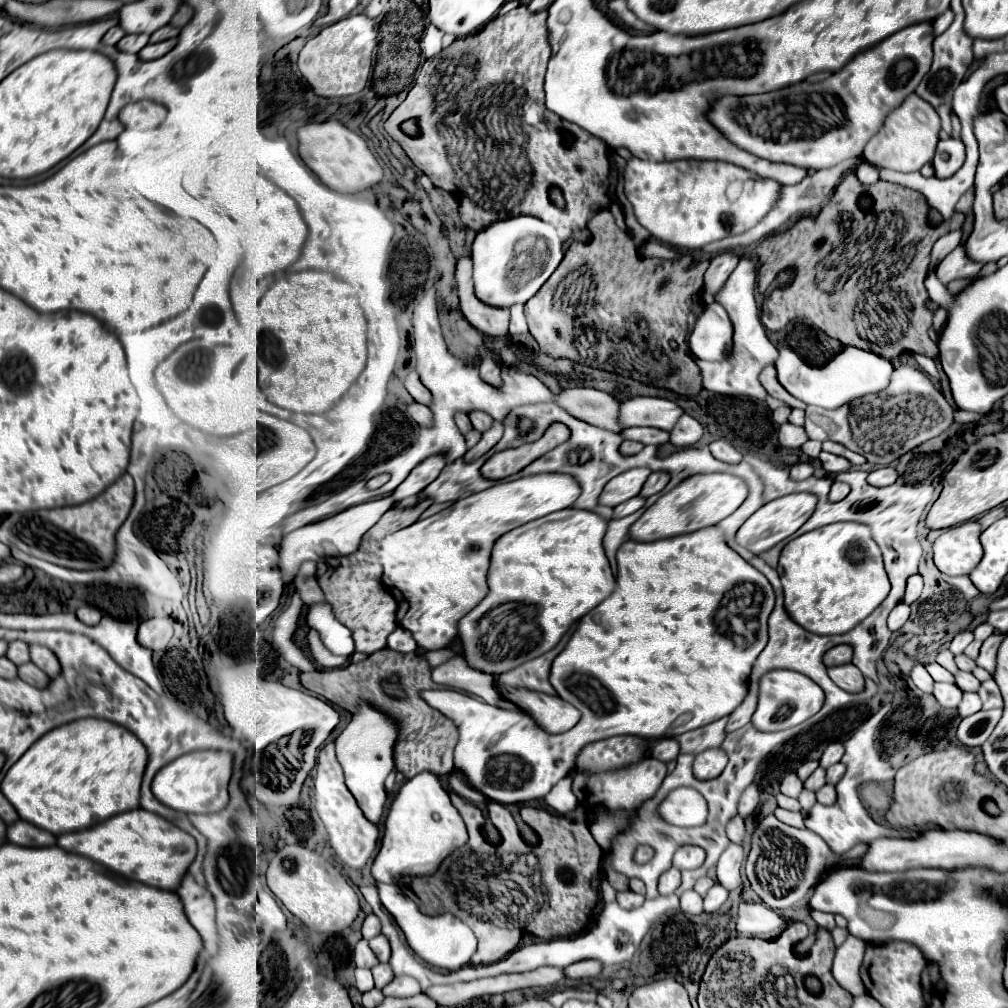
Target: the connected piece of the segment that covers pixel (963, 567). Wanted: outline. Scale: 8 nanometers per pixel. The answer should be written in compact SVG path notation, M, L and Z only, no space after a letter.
M966 521L962 525L946 529L934 541L934 563L946 575L966 575L982 559L980 525Z

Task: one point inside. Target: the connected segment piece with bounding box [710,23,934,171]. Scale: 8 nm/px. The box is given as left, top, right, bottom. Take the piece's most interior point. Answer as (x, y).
(817, 125)

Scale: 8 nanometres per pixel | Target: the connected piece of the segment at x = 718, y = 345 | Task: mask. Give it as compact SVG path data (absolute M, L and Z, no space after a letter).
M712 303L698 317L690 335L690 349L696 359L720 361L732 351L732 321L720 303Z

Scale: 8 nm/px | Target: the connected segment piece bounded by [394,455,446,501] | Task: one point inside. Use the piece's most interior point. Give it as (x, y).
(423, 474)

